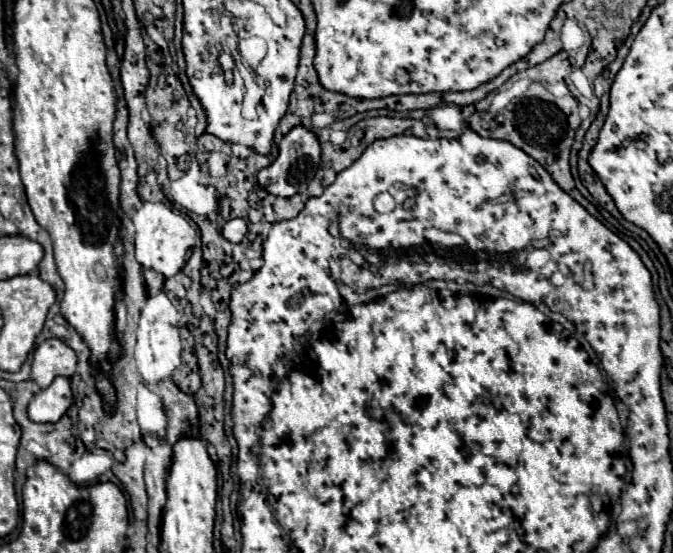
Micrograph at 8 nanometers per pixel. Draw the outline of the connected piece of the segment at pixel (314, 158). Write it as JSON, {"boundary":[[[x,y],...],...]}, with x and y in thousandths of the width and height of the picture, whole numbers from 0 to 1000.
{"boundary":[[[441,226],[418,251],[412,288],[400,302],[394,302],[382,313],[382,327],[394,345],[400,345],[412,356],[432,356],[438,349],[453,345],[459,327],[468,320],[474,295],[477,295],[477,262],[474,262],[471,244],[462,233],[456,233],[453,226]]]}

